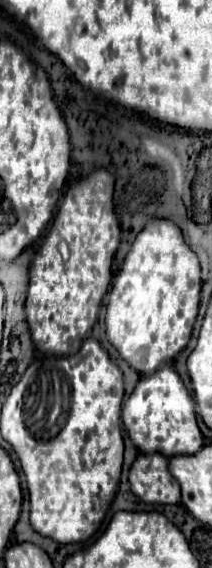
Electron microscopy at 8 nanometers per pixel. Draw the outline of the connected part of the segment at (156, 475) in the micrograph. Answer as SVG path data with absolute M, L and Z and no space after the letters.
M159 452L139 454L129 474L131 490L143 502L149 504L177 504L181 500L181 488L167 470L167 458Z

